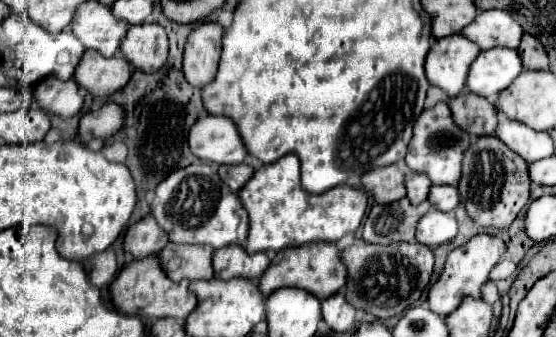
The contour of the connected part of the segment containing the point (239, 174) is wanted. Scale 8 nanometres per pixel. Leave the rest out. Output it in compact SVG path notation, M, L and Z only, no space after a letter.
M237 164L237 166L219 166L219 178L231 188L231 192L239 192L243 184L253 176L253 168L247 164Z

